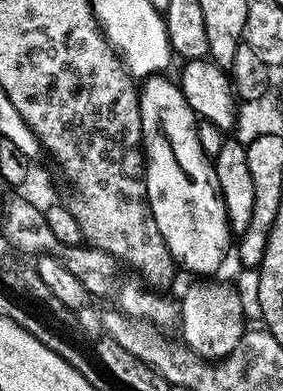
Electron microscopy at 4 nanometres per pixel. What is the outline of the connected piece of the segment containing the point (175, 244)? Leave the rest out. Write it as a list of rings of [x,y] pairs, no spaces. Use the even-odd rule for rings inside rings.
[[[151,76],[147,78],[139,92],[141,100],[141,145],[145,152],[145,187],[147,188],[147,200],[151,208],[151,216],[159,228],[159,236],[163,236],[163,240],[171,252],[174,263],[176,263],[180,269],[182,266],[183,269],[190,270],[193,274],[213,274],[224,264],[225,253],[227,253],[228,250],[230,253],[231,250],[231,242],[229,246],[229,238],[231,239],[229,221],[226,218],[225,205],[217,189],[217,173],[213,171],[213,162],[205,157],[203,148],[199,144],[199,132],[197,131],[199,119],[197,113],[193,111],[191,104],[187,104],[180,85],[178,85],[176,81],[171,82],[165,77],[167,76]]]

